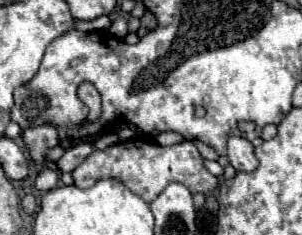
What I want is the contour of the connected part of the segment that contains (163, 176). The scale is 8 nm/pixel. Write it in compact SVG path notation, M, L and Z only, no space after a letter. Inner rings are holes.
M131 139L125 143L121 141L107 147L105 151L93 151L81 165L77 165L71 171L71 175L73 183L79 189L93 187L103 179L119 179L131 193L139 195L145 203L151 203L173 181L183 183L193 195L211 195L213 189L219 185L219 179L205 169L203 157L191 141L181 141L169 147L161 147L157 143L149 143L143 139Z

